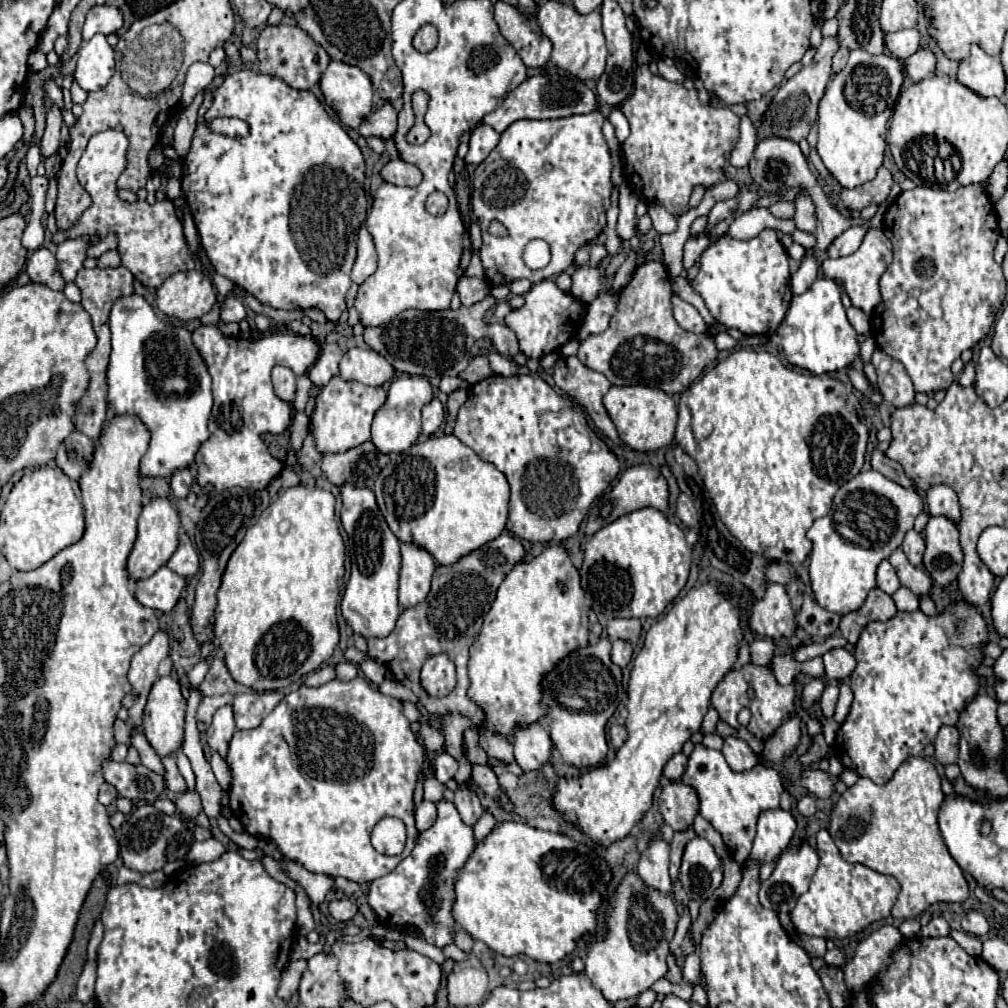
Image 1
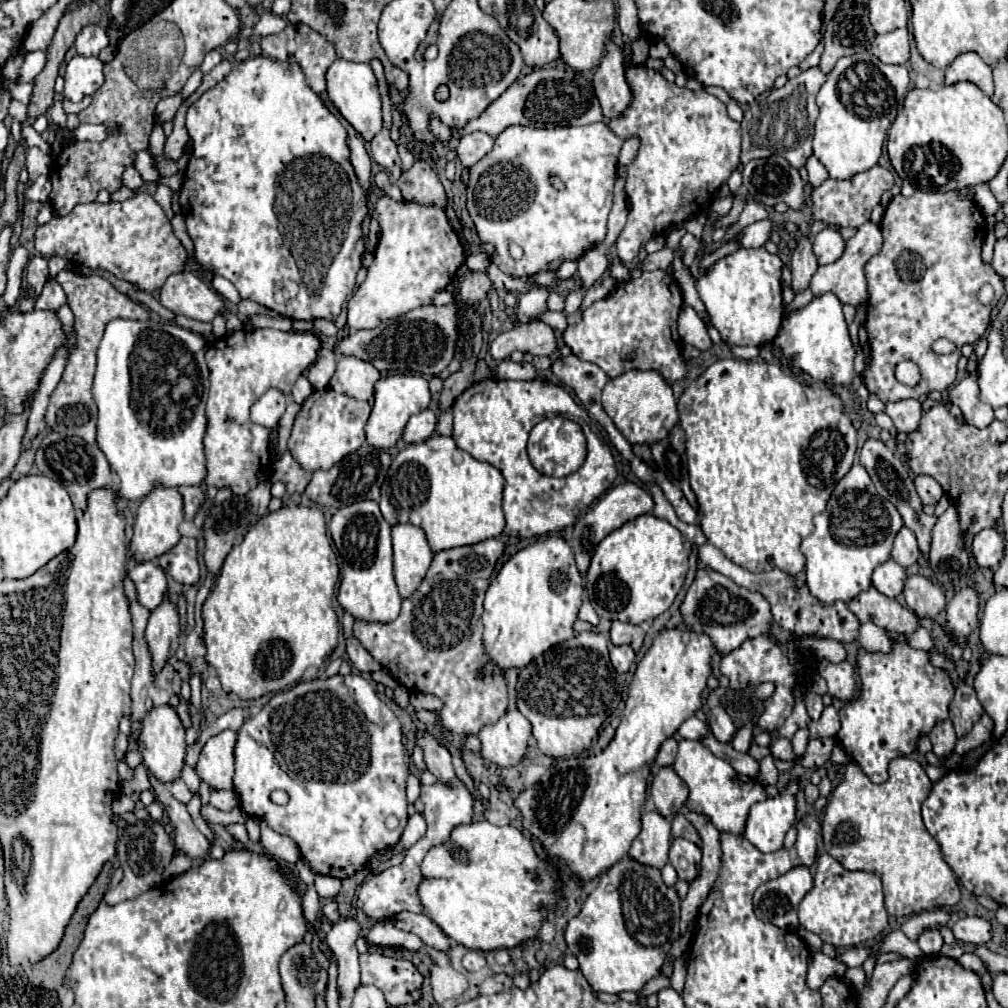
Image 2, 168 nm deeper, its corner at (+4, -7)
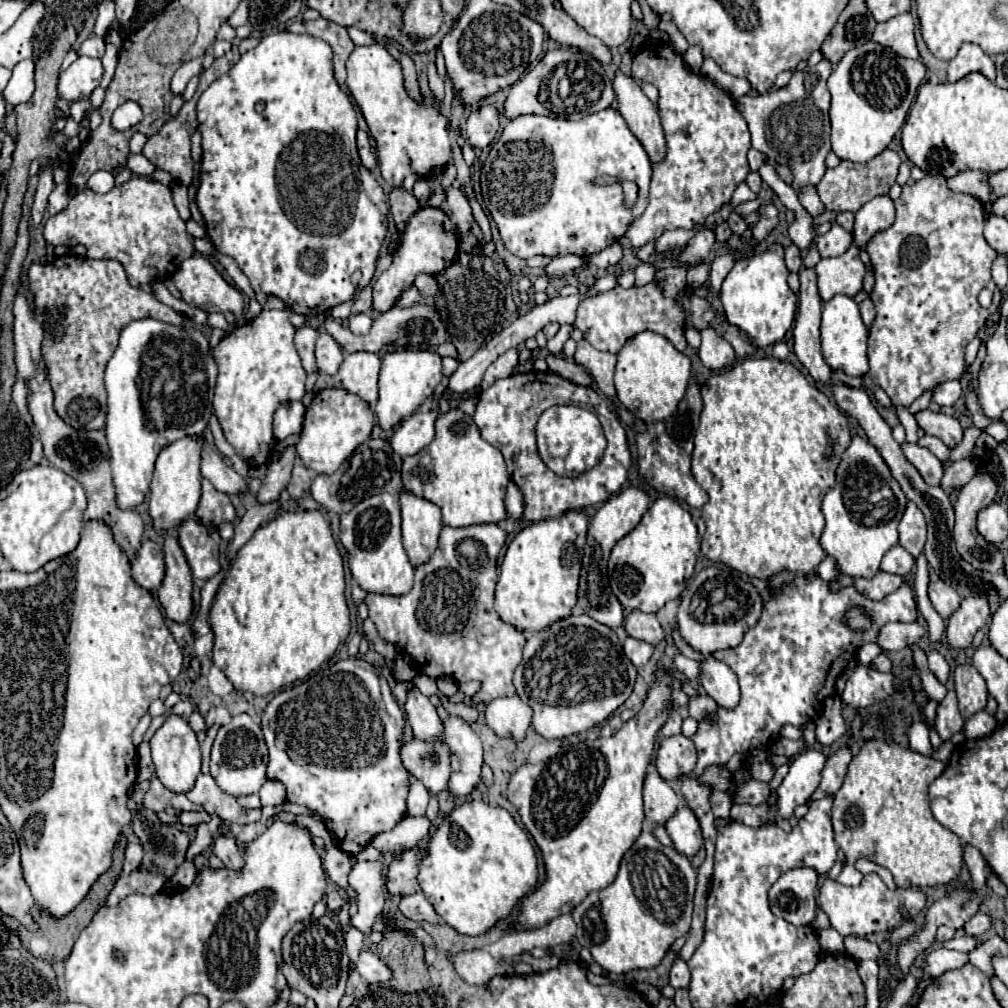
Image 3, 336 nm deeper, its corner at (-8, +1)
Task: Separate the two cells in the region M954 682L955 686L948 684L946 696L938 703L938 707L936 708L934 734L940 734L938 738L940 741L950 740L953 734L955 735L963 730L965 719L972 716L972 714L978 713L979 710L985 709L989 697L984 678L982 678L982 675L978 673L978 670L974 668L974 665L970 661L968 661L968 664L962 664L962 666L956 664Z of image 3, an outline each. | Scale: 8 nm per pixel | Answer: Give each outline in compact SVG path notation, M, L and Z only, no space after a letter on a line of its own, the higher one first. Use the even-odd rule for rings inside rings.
M968 661L968 664L962 664L962 666L956 664L954 669L954 682L958 700L958 708L964 719L972 716L972 714L978 713L979 710L985 709L989 692L986 682L984 682L984 678L982 678L982 675L980 675L978 670L974 668L972 662Z
M948 684L948 690L943 700L936 708L936 720L934 720L934 734L940 734L938 740L950 740L953 734L963 730L965 719L960 714L955 686Z

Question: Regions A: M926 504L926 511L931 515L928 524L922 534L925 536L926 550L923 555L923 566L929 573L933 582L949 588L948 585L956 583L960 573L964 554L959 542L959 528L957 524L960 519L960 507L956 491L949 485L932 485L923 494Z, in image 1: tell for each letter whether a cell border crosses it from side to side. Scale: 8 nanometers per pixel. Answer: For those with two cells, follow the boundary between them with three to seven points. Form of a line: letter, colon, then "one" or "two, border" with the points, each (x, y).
A: two, border (931, 516), (943, 514), (951, 518), (956, 524)

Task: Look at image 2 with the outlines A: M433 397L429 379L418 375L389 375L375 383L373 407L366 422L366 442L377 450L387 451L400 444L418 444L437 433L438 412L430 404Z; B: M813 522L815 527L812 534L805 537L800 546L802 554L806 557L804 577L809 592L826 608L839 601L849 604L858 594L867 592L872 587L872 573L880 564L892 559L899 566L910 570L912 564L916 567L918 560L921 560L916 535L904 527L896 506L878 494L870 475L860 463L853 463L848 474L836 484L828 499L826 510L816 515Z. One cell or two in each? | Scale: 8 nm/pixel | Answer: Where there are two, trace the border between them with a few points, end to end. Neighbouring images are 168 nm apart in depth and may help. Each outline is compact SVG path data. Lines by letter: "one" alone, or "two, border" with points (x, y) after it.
A: two, border (431, 407), (424, 408), (415, 413), (407, 421), (402, 430), (401, 441)
B: two, border (903, 526), (897, 532), (892, 542), (891, 558)

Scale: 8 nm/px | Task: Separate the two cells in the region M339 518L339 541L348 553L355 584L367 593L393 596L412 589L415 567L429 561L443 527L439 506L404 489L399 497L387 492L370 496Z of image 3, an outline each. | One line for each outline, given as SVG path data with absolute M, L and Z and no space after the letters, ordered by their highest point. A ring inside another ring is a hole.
M404 489L399 494L399 502L403 546L411 566L416 567L429 561L437 548L443 527L441 508Z
M387 492L375 494L362 500L350 512L341 513L339 518L339 541L342 542L348 553L348 566L355 584L358 584L367 593L390 594L393 596L407 594L412 589L415 566L411 566L408 553L403 546L399 497L394 497Z

